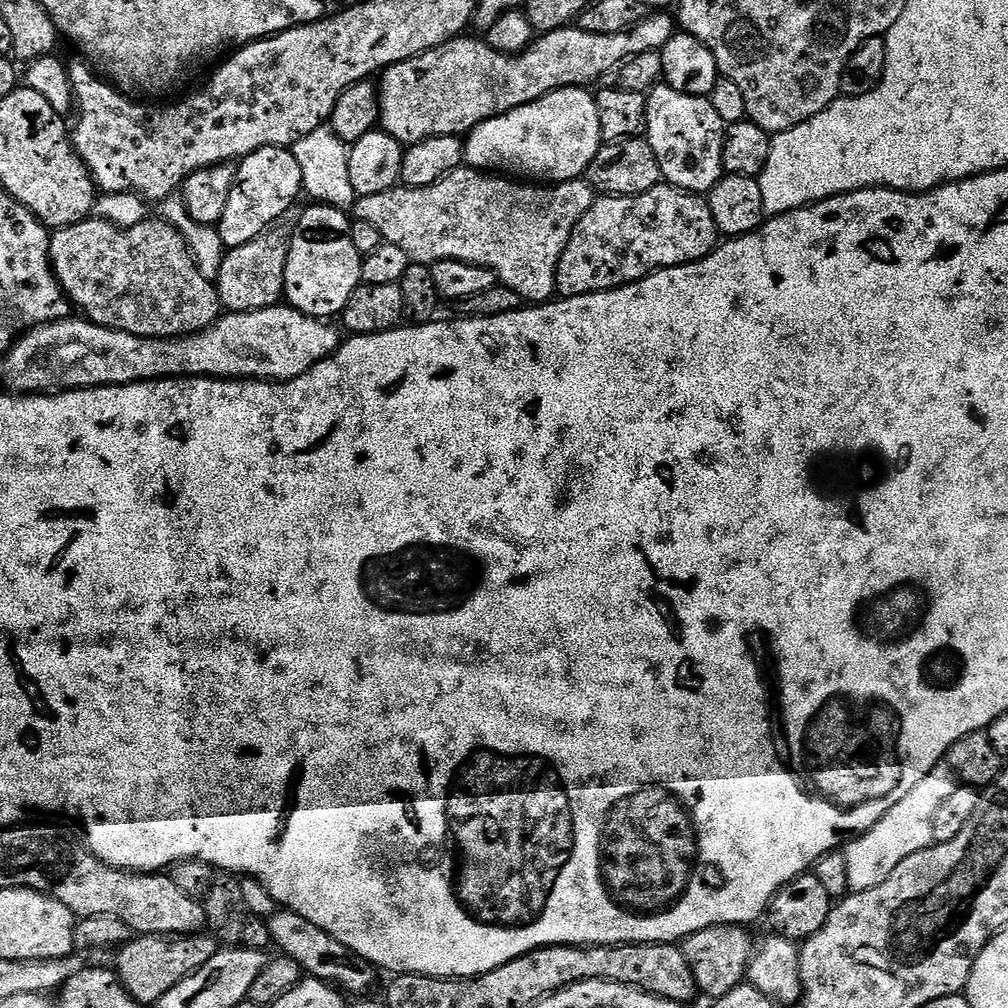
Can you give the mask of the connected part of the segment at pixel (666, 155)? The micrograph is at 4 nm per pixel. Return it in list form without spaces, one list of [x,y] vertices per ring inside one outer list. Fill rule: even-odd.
[[[667,86],[647,93],[648,122],[646,139],[658,158],[660,175],[673,188],[707,194],[725,175],[722,162],[725,125],[707,96],[691,96]]]

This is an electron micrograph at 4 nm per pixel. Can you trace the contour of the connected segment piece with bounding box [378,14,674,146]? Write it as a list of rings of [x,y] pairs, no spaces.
[[[656,14],[635,24],[627,32],[618,34],[590,34],[579,26],[569,26],[562,30],[537,35],[531,45],[522,52],[509,54],[499,52],[483,39],[471,40],[468,34],[461,34],[455,40],[446,42],[429,52],[418,54],[406,62],[391,64],[378,76],[380,93],[379,127],[390,133],[401,145],[411,146],[435,136],[458,136],[473,132],[478,125],[495,116],[506,114],[518,106],[526,106],[559,88],[583,88],[592,86],[610,70],[626,58],[659,52],[670,42],[674,34],[674,20],[668,14]]]

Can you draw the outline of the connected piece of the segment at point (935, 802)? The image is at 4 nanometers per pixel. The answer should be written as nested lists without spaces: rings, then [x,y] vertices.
[[[942,762],[898,806],[894,806],[870,830],[859,833],[847,841],[843,849],[846,860],[846,878],[852,892],[870,890],[874,886],[882,886],[890,874],[894,874],[898,862],[910,858],[910,854],[918,854],[918,850],[931,848],[934,843],[934,813],[950,794],[958,787],[956,775],[948,769],[947,763]]]

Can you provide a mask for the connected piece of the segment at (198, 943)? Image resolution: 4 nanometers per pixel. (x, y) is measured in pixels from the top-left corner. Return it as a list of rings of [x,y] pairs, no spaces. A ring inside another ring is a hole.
[[[211,934],[199,936],[142,936],[137,935],[115,953],[114,971],[122,986],[141,1006],[155,1006],[162,994],[174,990],[182,978],[194,974],[218,951],[218,941]]]

